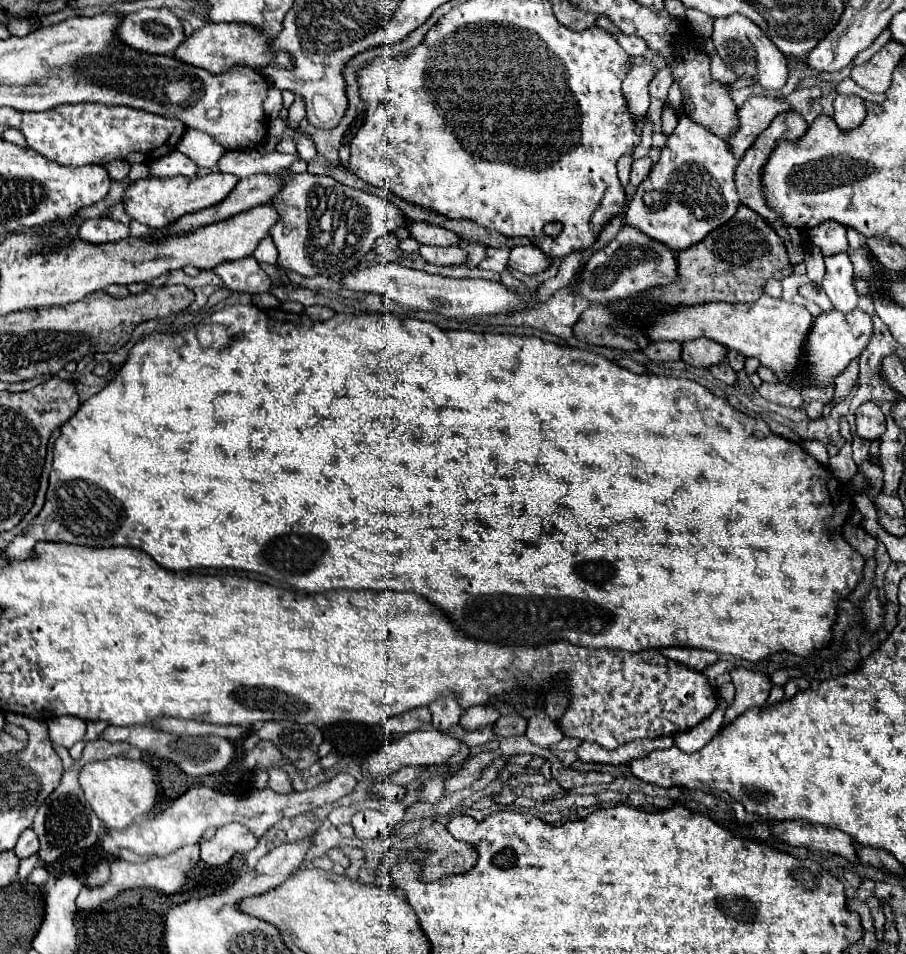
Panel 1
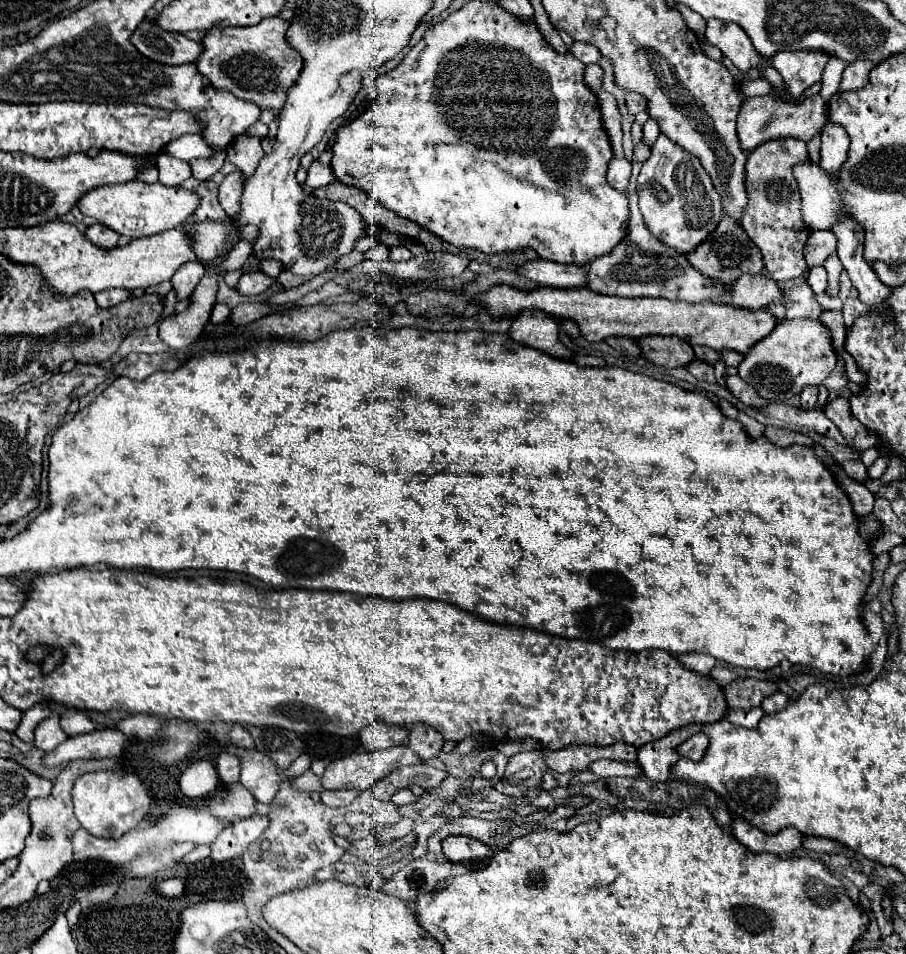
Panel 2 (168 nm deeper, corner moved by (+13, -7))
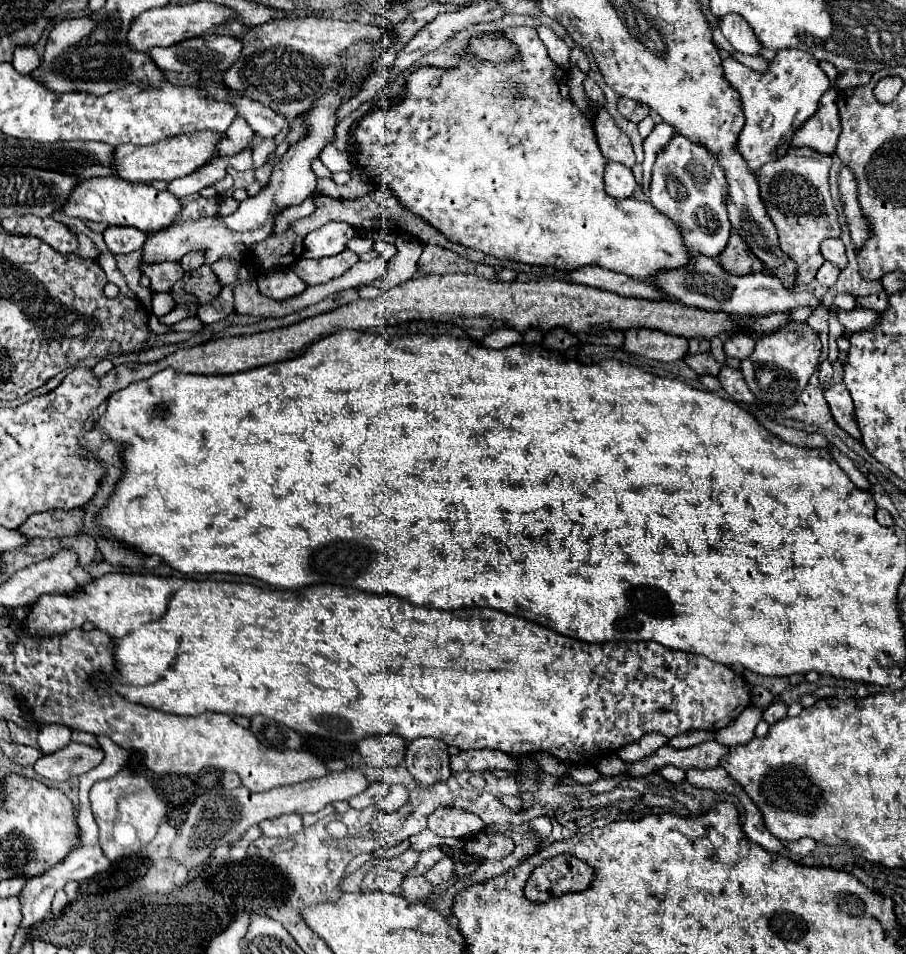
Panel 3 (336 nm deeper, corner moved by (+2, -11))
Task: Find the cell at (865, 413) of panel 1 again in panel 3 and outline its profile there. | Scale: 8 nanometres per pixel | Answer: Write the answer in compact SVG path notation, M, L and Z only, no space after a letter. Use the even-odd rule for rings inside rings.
M844 383L828 385L824 389L824 397L826 397L826 403L830 405L832 417L838 423L838 427L860 441L860 431L858 431L856 417L854 417L854 405L852 405L852 399L848 395L846 385Z

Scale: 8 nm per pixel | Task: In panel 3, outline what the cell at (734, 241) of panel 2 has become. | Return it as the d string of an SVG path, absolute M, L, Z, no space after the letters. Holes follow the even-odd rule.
M734 231L728 247L720 253L720 265L732 275L748 275L756 271L764 271L764 263L748 249L742 237Z

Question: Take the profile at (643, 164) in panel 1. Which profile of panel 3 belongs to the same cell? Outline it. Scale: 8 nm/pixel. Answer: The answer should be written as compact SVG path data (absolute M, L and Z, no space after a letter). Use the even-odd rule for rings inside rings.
M608 163L604 169L604 191L610 197L616 199L624 199L624 197L632 197L636 189L636 181L632 171L622 165L622 163Z

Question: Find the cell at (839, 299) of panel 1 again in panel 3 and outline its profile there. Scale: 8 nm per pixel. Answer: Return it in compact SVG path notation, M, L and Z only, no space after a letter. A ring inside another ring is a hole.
M826 261L826 263L818 269L816 279L818 279L822 285L832 287L832 285L836 283L836 279L838 279L838 273L840 273L840 269L838 269L838 267L834 267L830 261Z

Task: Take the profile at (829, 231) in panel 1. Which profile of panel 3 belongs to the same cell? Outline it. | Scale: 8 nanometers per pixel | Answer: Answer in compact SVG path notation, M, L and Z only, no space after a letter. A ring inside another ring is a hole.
M826 239L822 243L822 255L824 255L824 259L832 261L840 269L846 269L846 265L848 265L846 247L844 247L844 243L840 239Z

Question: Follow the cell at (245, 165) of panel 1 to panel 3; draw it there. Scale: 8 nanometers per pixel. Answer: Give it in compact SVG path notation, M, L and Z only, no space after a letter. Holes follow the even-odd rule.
M328 143L328 145L322 149L320 159L322 159L322 163L324 163L332 173L336 173L336 171L352 171L352 169L356 167L354 155L348 153L348 151L336 149L334 143Z

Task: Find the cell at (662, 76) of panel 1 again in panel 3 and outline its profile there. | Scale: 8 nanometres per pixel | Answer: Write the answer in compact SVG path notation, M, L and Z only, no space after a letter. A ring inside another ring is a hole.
M620 97L618 99L618 111L622 113L622 117L626 117L628 121L634 121L634 123L640 123L644 117L648 117L648 107L634 101L634 99L628 99L628 97Z

